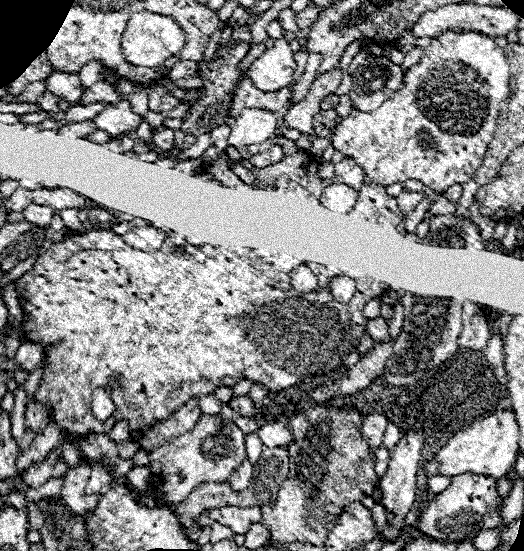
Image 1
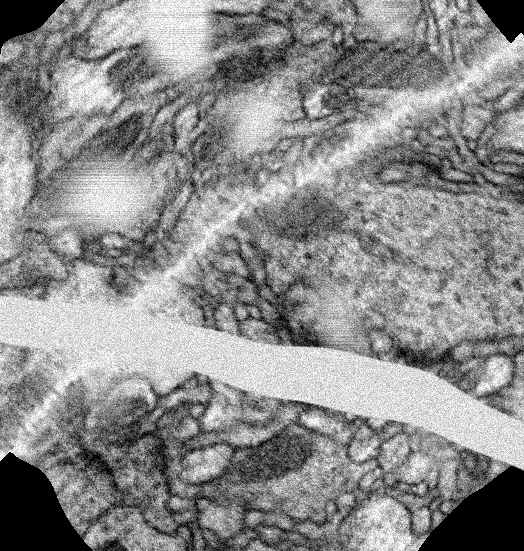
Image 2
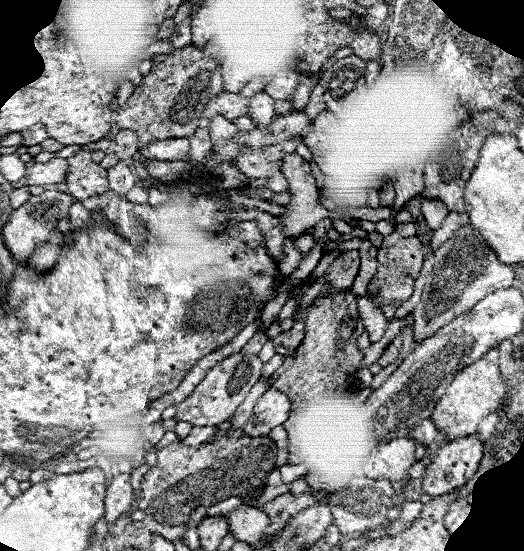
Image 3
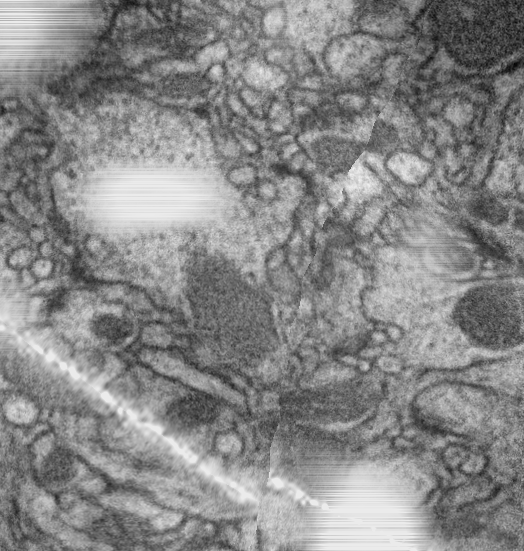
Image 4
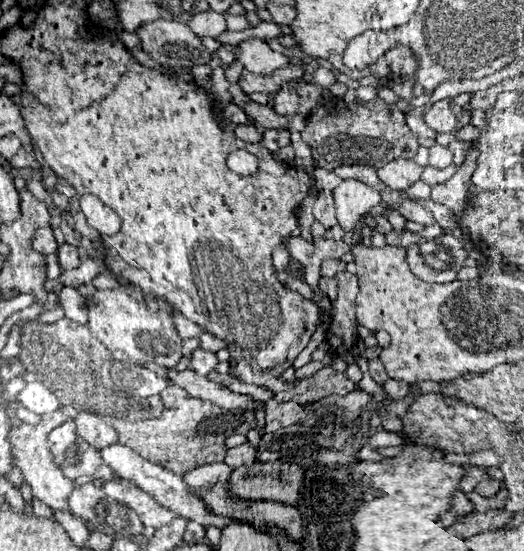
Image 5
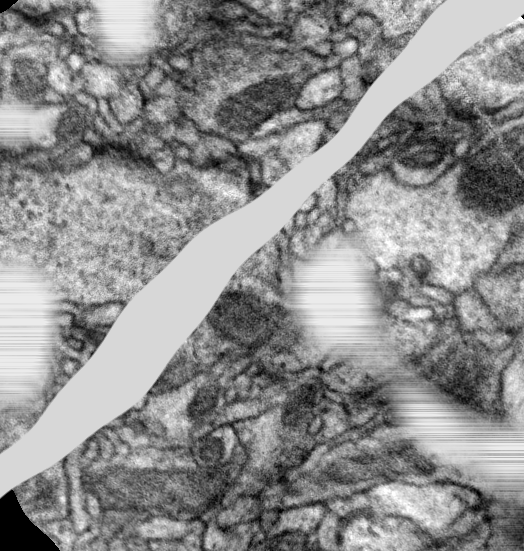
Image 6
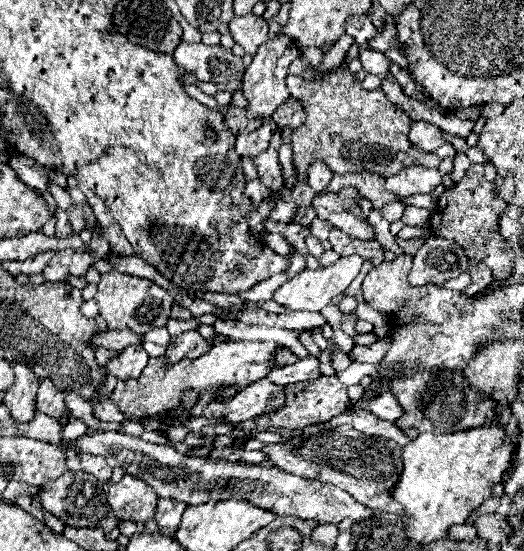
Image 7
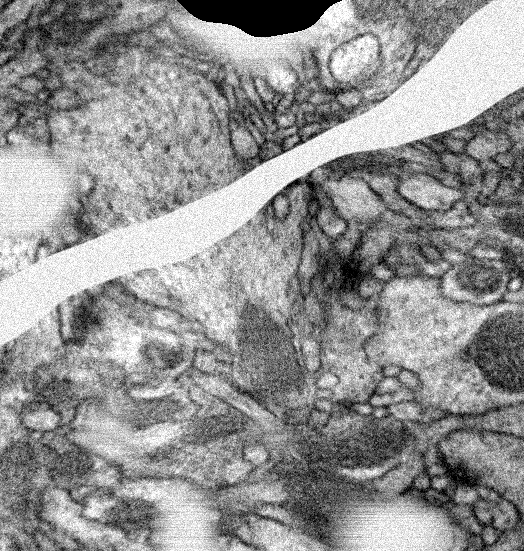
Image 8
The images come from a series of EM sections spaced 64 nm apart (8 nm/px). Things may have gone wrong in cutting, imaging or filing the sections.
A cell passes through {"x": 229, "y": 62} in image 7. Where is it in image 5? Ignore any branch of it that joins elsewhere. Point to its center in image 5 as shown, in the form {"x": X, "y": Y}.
{"x": 172, "y": 44}

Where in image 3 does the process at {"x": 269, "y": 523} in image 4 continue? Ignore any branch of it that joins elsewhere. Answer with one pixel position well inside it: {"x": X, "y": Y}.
{"x": 478, "y": 390}

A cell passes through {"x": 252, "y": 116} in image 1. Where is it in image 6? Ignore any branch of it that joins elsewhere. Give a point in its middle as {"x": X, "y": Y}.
{"x": 301, "y": 142}

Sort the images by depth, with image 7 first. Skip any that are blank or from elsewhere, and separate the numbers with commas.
7, 3, 2, 6, 5, 4, 8, 1

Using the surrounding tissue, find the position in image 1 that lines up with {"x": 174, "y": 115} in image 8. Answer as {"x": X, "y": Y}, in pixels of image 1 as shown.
{"x": 83, "y": 281}

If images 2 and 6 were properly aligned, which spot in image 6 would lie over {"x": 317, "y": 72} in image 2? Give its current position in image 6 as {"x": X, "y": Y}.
{"x": 236, "y": 473}

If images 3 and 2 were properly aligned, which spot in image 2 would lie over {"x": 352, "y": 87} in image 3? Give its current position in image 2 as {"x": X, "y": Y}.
{"x": 123, "y": 402}

